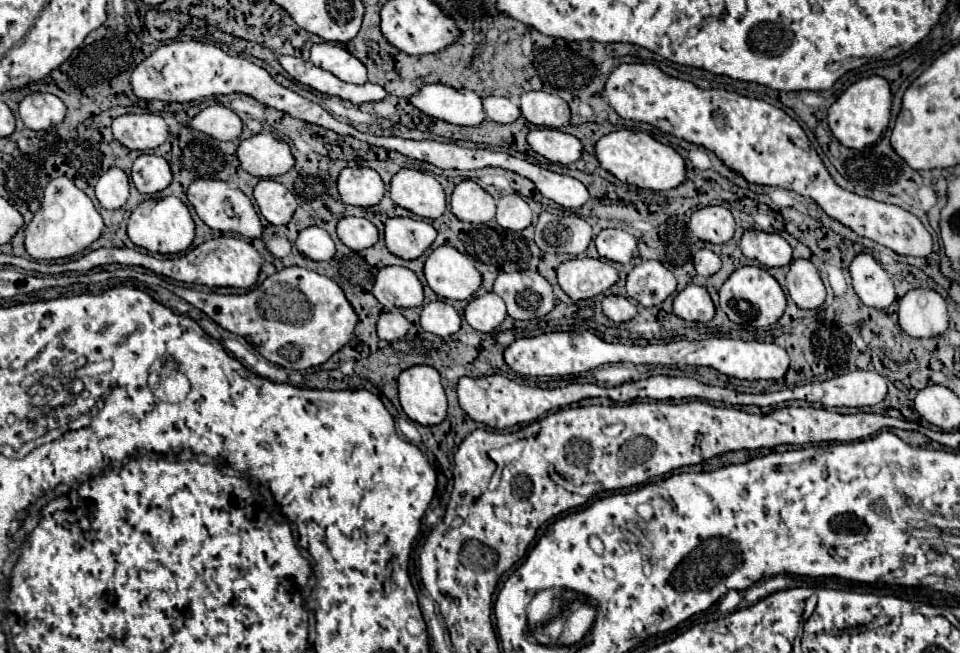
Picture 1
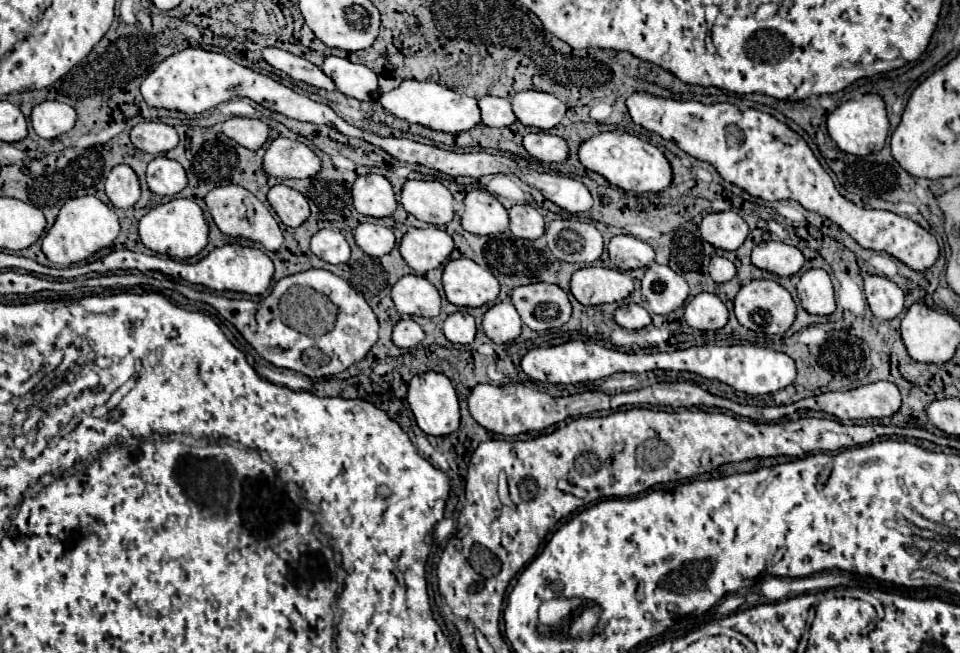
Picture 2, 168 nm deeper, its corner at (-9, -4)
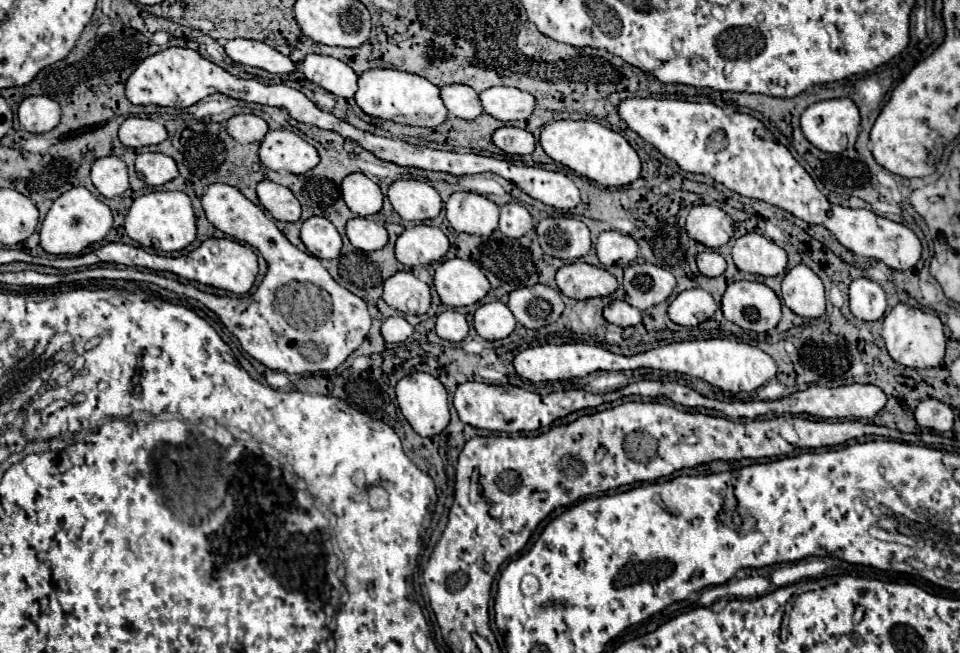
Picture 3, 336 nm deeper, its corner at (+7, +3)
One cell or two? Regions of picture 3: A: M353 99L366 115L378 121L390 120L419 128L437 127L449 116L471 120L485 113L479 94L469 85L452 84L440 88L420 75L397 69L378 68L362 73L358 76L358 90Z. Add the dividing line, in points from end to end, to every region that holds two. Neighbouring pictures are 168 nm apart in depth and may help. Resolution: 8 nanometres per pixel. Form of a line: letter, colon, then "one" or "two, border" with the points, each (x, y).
A: two, border (441, 88), (440, 95), (449, 115)

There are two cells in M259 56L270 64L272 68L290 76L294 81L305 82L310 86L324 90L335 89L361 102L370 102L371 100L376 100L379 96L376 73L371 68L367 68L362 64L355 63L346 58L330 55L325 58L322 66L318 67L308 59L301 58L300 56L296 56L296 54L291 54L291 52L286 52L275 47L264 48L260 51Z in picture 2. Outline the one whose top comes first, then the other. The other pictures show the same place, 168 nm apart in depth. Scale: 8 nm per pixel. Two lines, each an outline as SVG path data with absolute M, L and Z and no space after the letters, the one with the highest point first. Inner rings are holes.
M275 47L264 48L259 56L272 68L290 76L294 81L305 82L324 90L336 89L334 82L322 72L321 67L312 64L308 59Z
M330 55L325 58L321 70L334 82L335 90L350 98L370 102L379 96L377 76L371 68Z

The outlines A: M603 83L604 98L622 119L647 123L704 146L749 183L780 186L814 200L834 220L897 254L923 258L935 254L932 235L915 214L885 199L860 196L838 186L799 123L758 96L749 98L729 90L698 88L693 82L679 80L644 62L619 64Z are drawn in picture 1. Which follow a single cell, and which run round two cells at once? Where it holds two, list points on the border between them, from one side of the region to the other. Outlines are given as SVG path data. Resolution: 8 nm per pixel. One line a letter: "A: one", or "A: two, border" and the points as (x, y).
A: one

